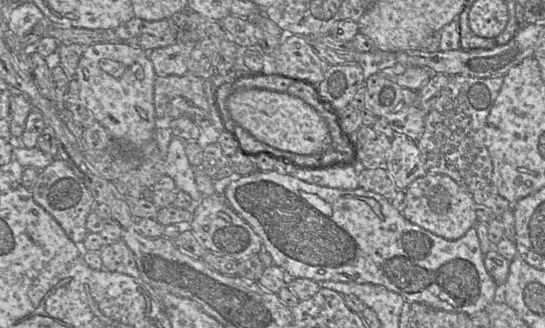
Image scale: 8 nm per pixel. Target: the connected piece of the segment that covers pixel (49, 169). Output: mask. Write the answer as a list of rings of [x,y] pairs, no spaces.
[[[55,158],[46,168],[39,170],[36,183],[31,192],[35,202],[60,224],[74,243],[84,241],[88,234],[86,228],[87,216],[98,203],[96,203],[82,179],[75,175],[65,161]]]

